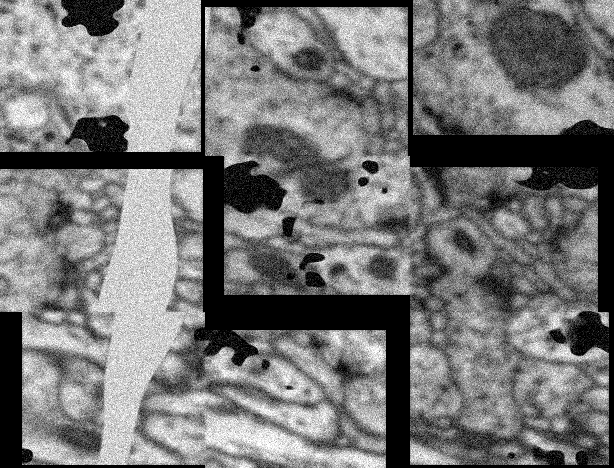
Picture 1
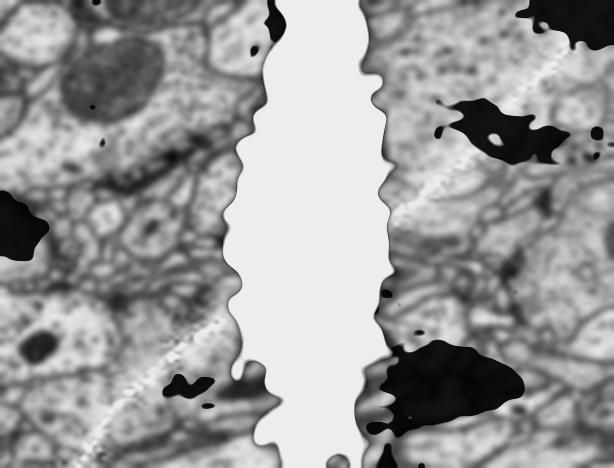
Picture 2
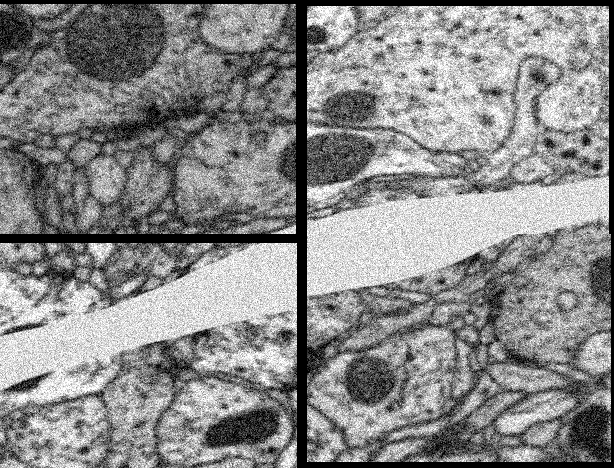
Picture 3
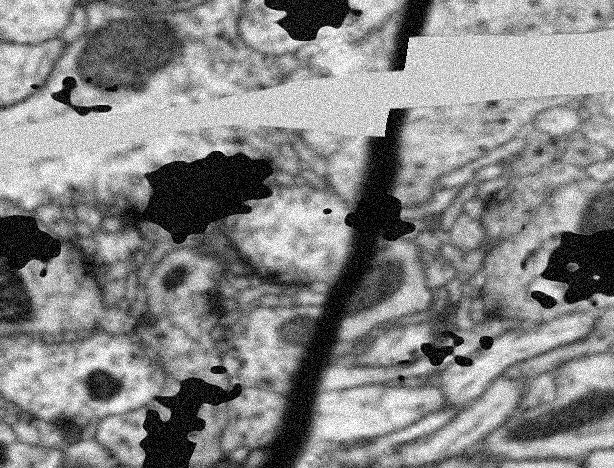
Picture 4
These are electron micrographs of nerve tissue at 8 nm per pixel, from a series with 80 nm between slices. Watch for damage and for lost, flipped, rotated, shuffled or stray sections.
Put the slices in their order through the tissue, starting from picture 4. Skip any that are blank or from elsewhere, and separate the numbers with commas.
4, 1, 2, 3

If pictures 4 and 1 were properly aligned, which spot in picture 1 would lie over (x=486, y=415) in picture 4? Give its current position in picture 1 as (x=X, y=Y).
(x=153, y=420)

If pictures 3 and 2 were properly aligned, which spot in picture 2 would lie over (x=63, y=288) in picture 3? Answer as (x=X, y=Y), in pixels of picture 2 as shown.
(x=63, y=300)

